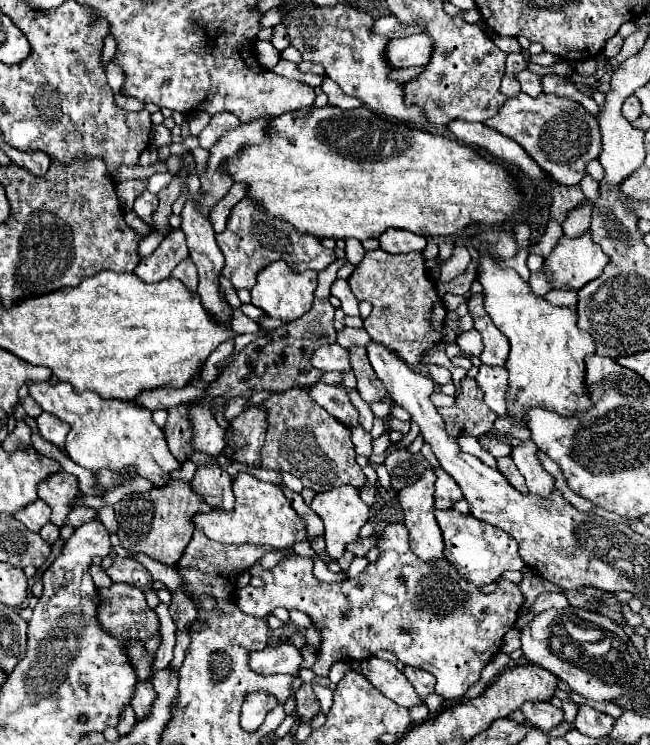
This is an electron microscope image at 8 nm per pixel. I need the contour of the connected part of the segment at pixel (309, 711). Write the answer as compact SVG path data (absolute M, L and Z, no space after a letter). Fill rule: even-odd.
M307 682L297 690L297 714L301 718L301 722L311 722L313 716L319 714L319 700L313 694L313 684Z

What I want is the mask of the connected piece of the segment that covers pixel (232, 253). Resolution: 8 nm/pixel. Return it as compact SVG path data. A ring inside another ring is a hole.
M243 198L239 204L233 206L225 232L217 234L215 240L219 250L225 256L223 276L235 284L235 290L241 290L241 288L251 290L255 286L257 274L269 262L283 260L295 272L307 272L307 270L321 272L337 260L335 250L323 248L317 238L313 238L311 234L301 234L293 224L281 218L273 218L267 210L261 210L261 206L253 202L253 198Z

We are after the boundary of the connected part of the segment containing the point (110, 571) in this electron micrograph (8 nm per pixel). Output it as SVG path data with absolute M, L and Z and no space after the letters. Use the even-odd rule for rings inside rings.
M115 558L113 564L105 570L107 576L113 580L113 582L123 582L123 584L131 584L135 588L141 588L143 592L149 592L151 586L153 586L153 578L149 574L149 570L131 560L131 558Z

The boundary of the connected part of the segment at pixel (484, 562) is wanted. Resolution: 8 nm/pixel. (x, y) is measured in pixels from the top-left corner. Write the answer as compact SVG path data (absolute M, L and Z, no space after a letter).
M435 510L435 518L441 526L443 540L445 540L445 558L457 568L459 574L463 574L469 582L483 588L485 584L497 582L499 576L505 570L521 570L525 562L521 560L517 552L517 542L503 530L497 530L495 526L489 526L487 522L481 522L473 518L471 514L459 514L457 510Z

